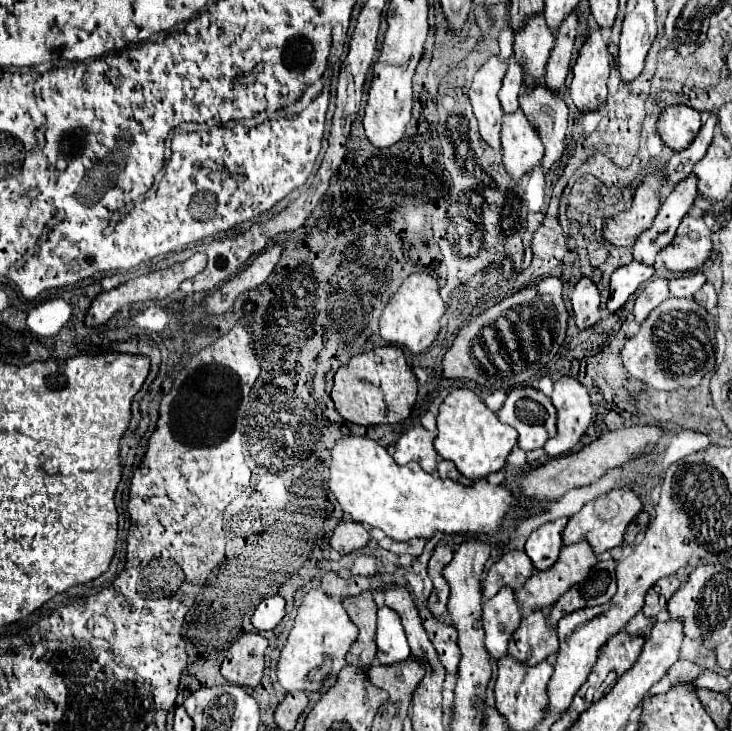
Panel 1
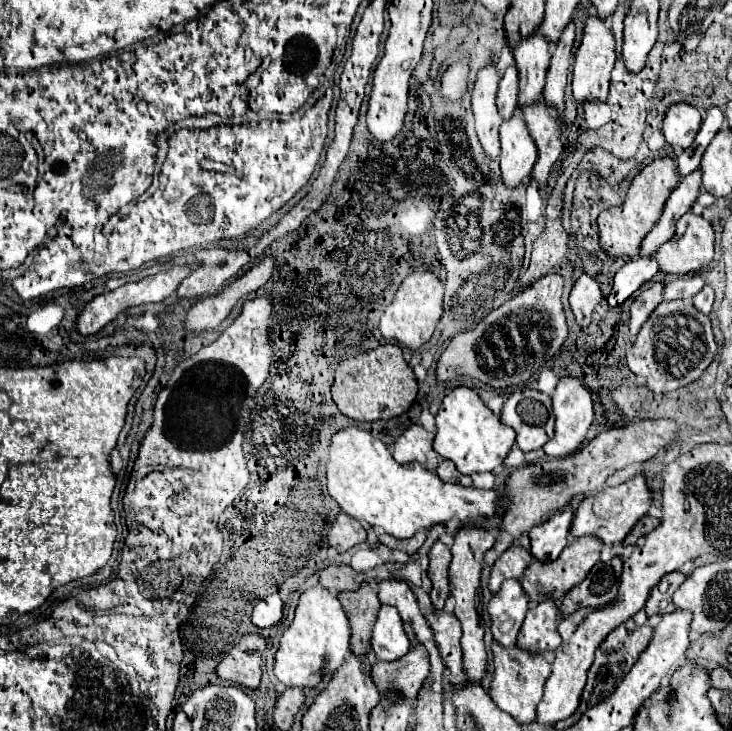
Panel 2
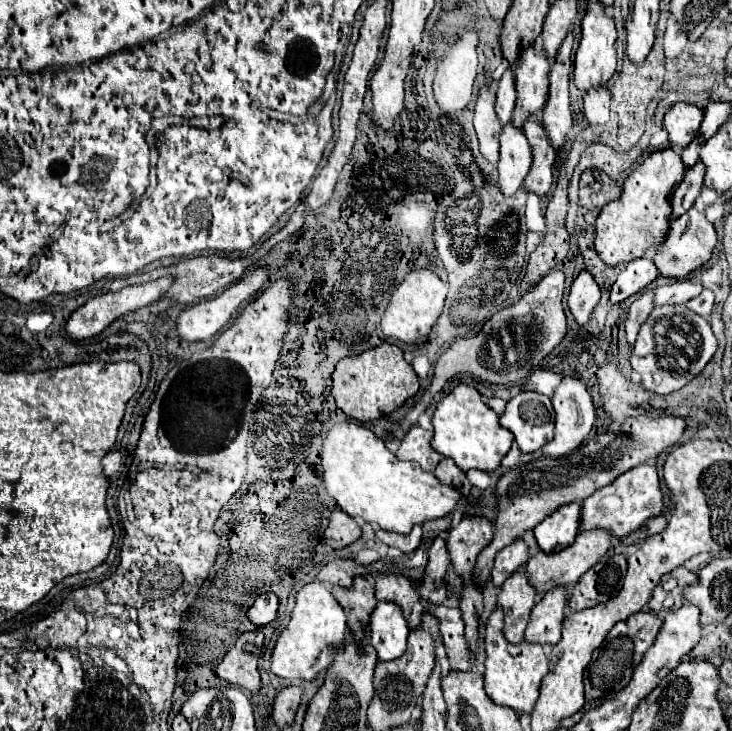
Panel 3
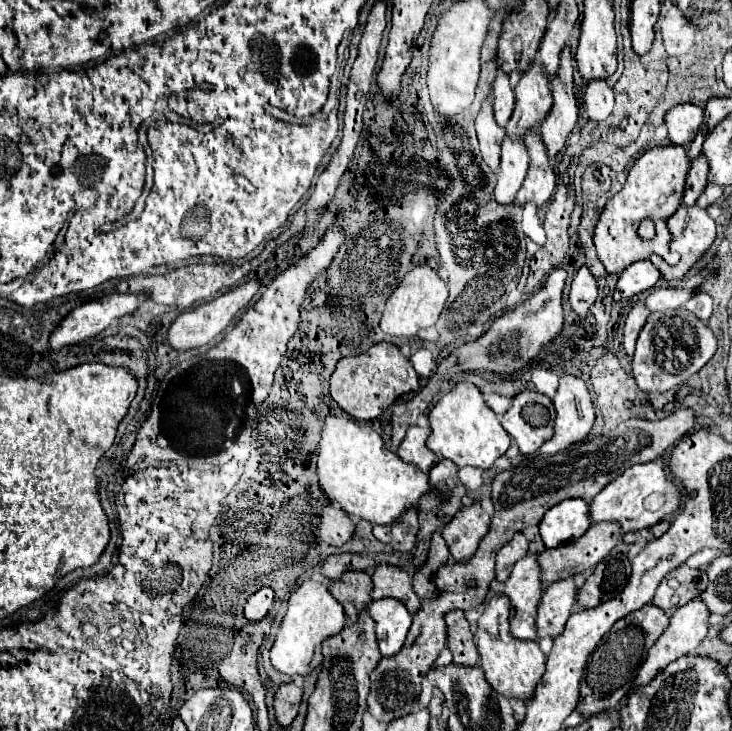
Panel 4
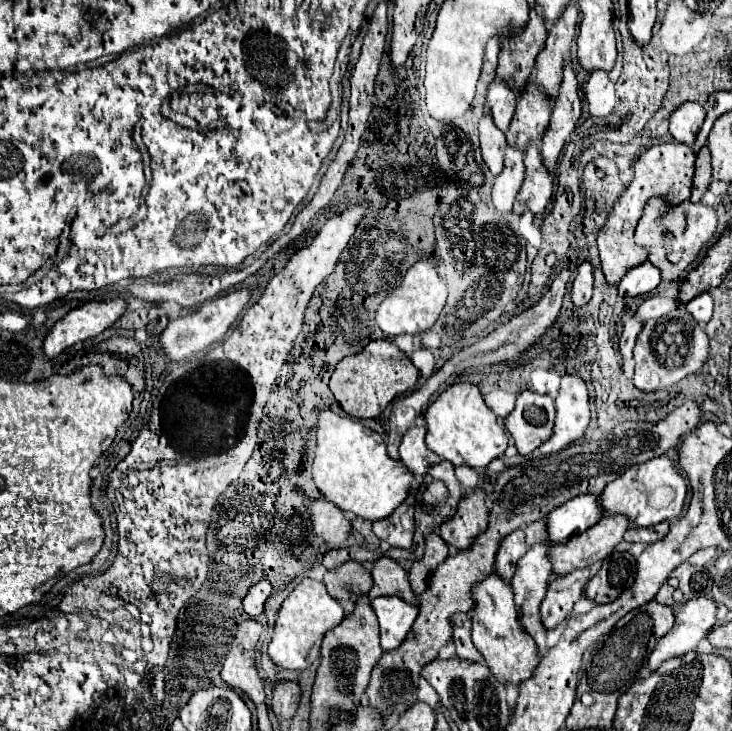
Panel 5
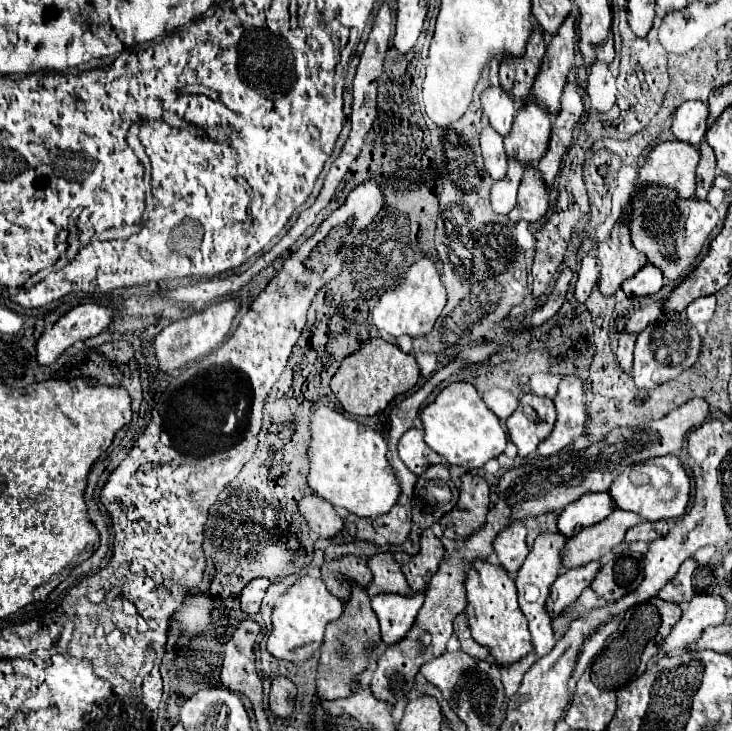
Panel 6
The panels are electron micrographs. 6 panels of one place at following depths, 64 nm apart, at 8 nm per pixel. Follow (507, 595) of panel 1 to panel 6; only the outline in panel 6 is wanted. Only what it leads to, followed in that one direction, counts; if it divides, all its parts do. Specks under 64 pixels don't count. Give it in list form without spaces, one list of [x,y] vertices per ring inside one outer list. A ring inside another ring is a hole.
[[[558,532],[540,534],[534,540],[534,546],[532,546],[530,554],[526,556],[524,564],[518,570],[518,582],[516,582],[518,604],[520,604],[520,610],[524,612],[524,616],[528,620],[528,626],[530,626],[530,632],[532,632],[532,644],[534,644],[534,650],[536,650],[538,656],[546,656],[556,644],[554,634],[552,634],[552,626],[550,626],[550,618],[544,612],[544,602],[548,598],[552,582],[560,574],[560,548],[564,548],[564,544],[566,544],[566,538],[560,536]]]

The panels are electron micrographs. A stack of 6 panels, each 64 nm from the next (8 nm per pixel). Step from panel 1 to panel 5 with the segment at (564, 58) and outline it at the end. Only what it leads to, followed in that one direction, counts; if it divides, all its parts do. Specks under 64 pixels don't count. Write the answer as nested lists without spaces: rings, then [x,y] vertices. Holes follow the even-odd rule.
[[[566,64],[558,96],[554,98],[550,124],[542,136],[544,166],[548,166],[550,172],[556,168],[556,160],[558,160],[562,148],[564,148],[566,140],[570,138],[572,130],[576,128],[580,112],[582,112],[582,102],[580,102],[580,94],[578,94],[578,82],[576,82],[572,66]]]

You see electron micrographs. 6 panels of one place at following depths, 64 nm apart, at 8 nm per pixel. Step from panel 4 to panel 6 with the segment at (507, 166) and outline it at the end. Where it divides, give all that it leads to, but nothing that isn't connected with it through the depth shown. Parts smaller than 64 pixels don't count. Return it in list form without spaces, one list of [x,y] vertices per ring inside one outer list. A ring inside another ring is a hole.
[[[508,158],[508,172],[500,182],[492,186],[492,208],[496,214],[508,214],[516,204],[516,192],[524,174],[524,164],[516,158]]]

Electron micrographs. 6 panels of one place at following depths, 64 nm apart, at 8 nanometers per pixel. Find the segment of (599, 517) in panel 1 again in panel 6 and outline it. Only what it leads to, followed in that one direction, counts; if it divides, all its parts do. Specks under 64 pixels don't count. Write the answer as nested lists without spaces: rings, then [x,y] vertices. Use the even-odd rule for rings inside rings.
[[[660,456],[642,464],[628,466],[608,488],[608,494],[616,508],[630,510],[642,516],[646,522],[658,522],[668,518],[680,518],[690,498],[690,476],[676,456]]]

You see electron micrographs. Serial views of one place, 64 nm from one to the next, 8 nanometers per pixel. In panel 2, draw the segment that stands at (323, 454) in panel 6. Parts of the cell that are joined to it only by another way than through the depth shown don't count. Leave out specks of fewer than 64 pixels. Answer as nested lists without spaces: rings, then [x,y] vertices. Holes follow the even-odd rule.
[[[356,426],[344,428],[332,436],[330,444],[330,460],[328,460],[328,492],[330,496],[340,504],[342,512],[364,520],[370,526],[382,526],[386,534],[394,538],[410,538],[418,530],[428,530],[436,524],[448,524],[450,520],[458,520],[460,524],[474,524],[480,516],[492,518],[496,514],[498,506],[498,492],[496,490],[484,490],[484,488],[464,488],[462,484],[442,482],[434,472],[422,468],[418,462],[410,464],[398,464],[384,442],[374,438],[370,432],[360,430]]]

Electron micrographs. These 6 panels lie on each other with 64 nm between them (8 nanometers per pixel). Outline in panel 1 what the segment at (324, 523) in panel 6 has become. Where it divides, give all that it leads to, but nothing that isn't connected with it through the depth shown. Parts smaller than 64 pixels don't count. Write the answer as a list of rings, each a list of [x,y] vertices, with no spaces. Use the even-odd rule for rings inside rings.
[[[342,520],[330,540],[330,546],[338,552],[338,554],[350,554],[356,550],[362,550],[366,544],[370,542],[370,532],[352,520]]]

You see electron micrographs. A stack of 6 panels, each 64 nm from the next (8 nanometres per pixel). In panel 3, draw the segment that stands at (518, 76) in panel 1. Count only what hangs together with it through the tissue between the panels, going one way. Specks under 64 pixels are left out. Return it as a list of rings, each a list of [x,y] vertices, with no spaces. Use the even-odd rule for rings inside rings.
[[[508,68],[502,74],[502,78],[498,82],[498,90],[496,90],[496,114],[498,114],[498,118],[500,118],[502,124],[508,124],[512,120],[514,102],[516,102],[514,74],[512,74],[512,68]]]

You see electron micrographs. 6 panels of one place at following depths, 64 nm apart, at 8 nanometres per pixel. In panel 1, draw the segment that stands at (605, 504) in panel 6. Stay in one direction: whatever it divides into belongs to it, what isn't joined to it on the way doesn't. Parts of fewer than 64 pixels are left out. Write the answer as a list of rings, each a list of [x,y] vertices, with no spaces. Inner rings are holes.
[[[568,518],[546,522],[528,536],[524,552],[528,554],[536,570],[548,570],[558,560],[558,552],[562,550],[562,530],[566,522]]]

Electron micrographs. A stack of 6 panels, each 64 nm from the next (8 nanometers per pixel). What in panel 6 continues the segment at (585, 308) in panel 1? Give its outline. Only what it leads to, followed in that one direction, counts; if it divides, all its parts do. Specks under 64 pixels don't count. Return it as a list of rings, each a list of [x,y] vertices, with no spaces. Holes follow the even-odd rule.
[[[584,256],[580,270],[578,270],[578,280],[574,286],[574,298],[578,304],[586,302],[586,298],[590,296],[592,288],[598,284],[598,260],[594,256]]]

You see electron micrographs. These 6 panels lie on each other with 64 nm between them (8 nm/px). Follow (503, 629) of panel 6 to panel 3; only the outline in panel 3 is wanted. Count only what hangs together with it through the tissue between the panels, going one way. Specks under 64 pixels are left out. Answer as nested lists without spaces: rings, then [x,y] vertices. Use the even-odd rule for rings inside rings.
[[[496,608],[488,622],[486,622],[486,636],[484,636],[484,648],[486,648],[486,678],[484,678],[484,688],[486,694],[500,706],[508,706],[516,710],[518,714],[526,712],[530,714],[538,696],[540,696],[540,684],[542,678],[548,674],[548,658],[542,652],[542,646],[534,644],[508,644],[504,640],[504,634],[500,632],[502,628],[502,616],[500,610]]]

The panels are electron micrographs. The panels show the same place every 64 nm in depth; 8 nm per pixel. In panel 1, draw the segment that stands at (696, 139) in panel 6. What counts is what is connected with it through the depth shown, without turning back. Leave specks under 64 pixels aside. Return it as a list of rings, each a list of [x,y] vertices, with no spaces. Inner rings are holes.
[[[678,104],[664,108],[664,112],[658,118],[656,130],[668,148],[680,152],[692,144],[700,126],[700,114],[688,106]]]

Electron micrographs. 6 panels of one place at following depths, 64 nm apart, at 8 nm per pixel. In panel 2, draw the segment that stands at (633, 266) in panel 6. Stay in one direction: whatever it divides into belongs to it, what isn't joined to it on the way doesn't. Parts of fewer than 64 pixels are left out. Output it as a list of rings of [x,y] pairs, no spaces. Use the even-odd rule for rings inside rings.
[[[660,158],[648,164],[630,184],[626,194],[626,202],[618,208],[610,208],[608,212],[600,214],[598,228],[600,228],[600,248],[610,256],[636,256],[638,246],[644,236],[654,228],[660,212],[664,210],[664,202],[668,200],[670,192],[676,188],[676,164],[674,158]]]

